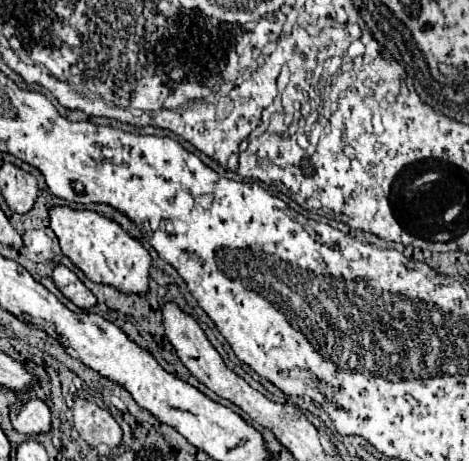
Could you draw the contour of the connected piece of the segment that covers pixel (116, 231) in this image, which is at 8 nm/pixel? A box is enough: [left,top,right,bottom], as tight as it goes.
[50,206,148,294]

